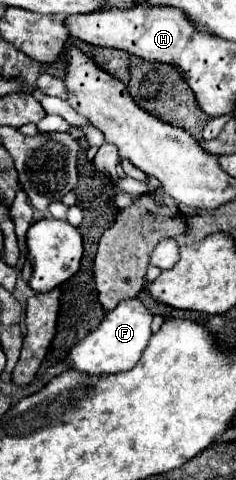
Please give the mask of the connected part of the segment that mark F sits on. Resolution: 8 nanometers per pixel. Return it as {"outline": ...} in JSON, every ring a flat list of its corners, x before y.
{"outline":[[138,297,118,301,118,305,106,313,98,329,86,335,80,343,76,343,66,359,72,369,80,369,90,375,98,373,110,375,110,373,120,373,124,369,132,369,132,365,136,365,136,361,142,357,152,337,150,323,152,323,152,313,144,307,144,303]]}

